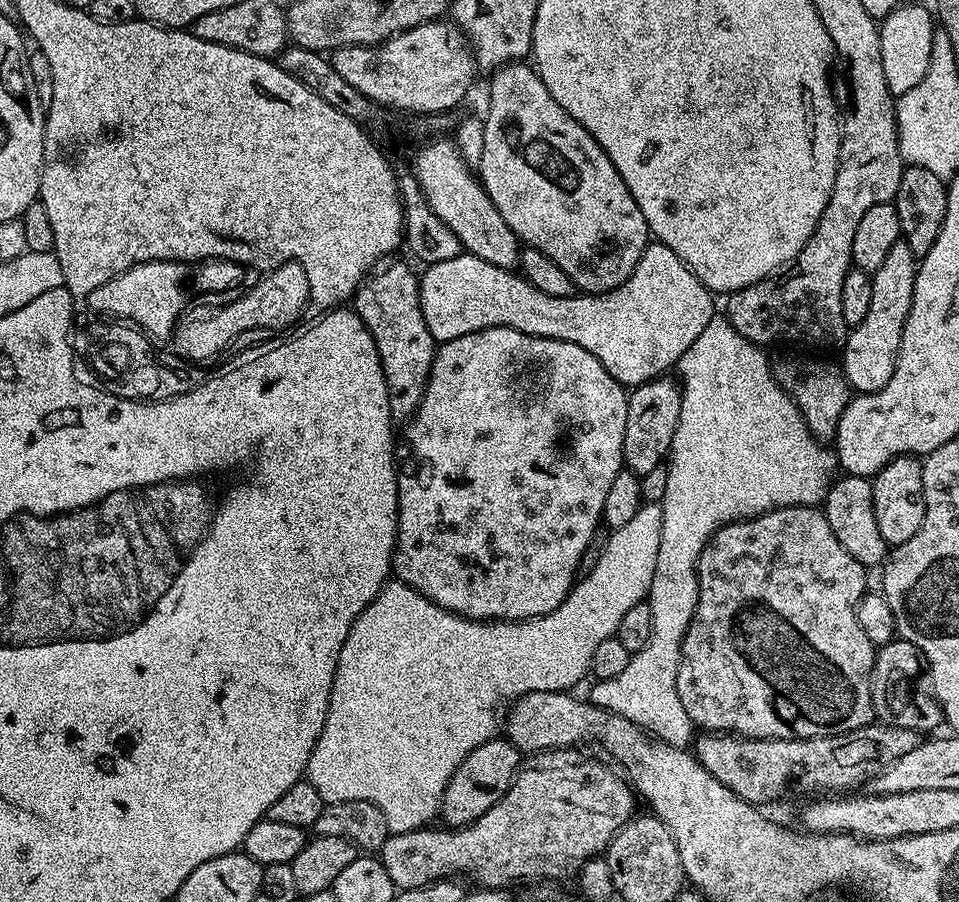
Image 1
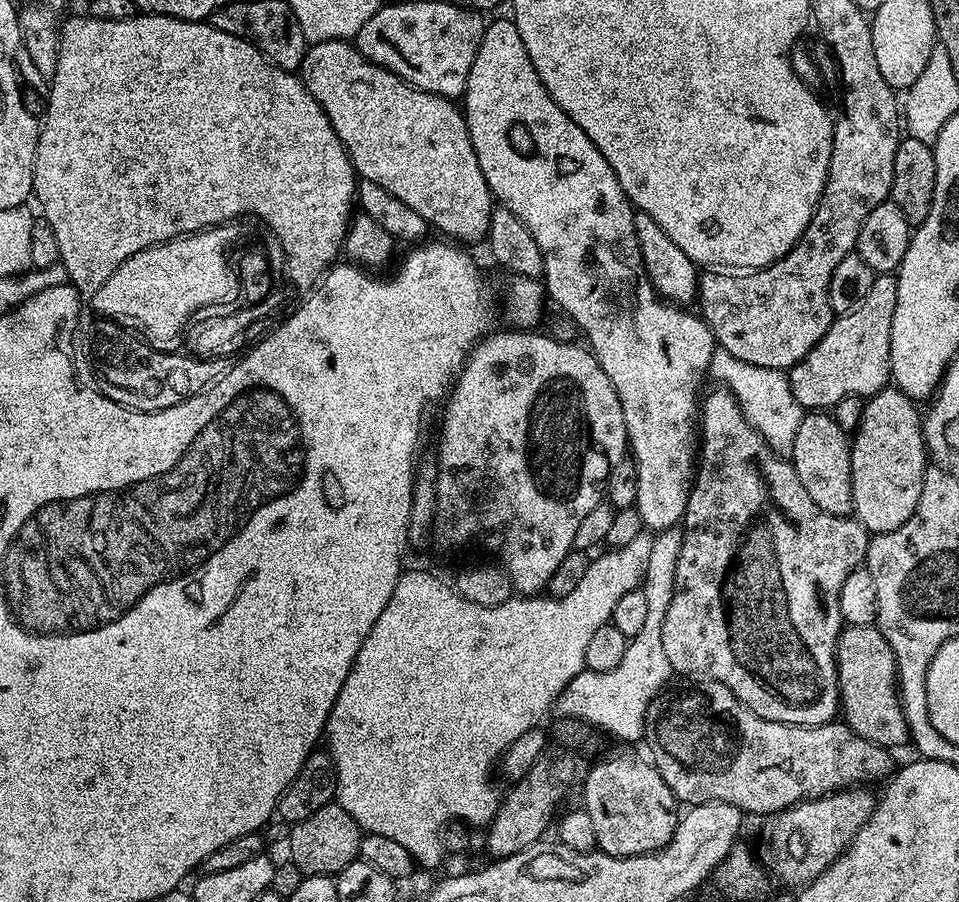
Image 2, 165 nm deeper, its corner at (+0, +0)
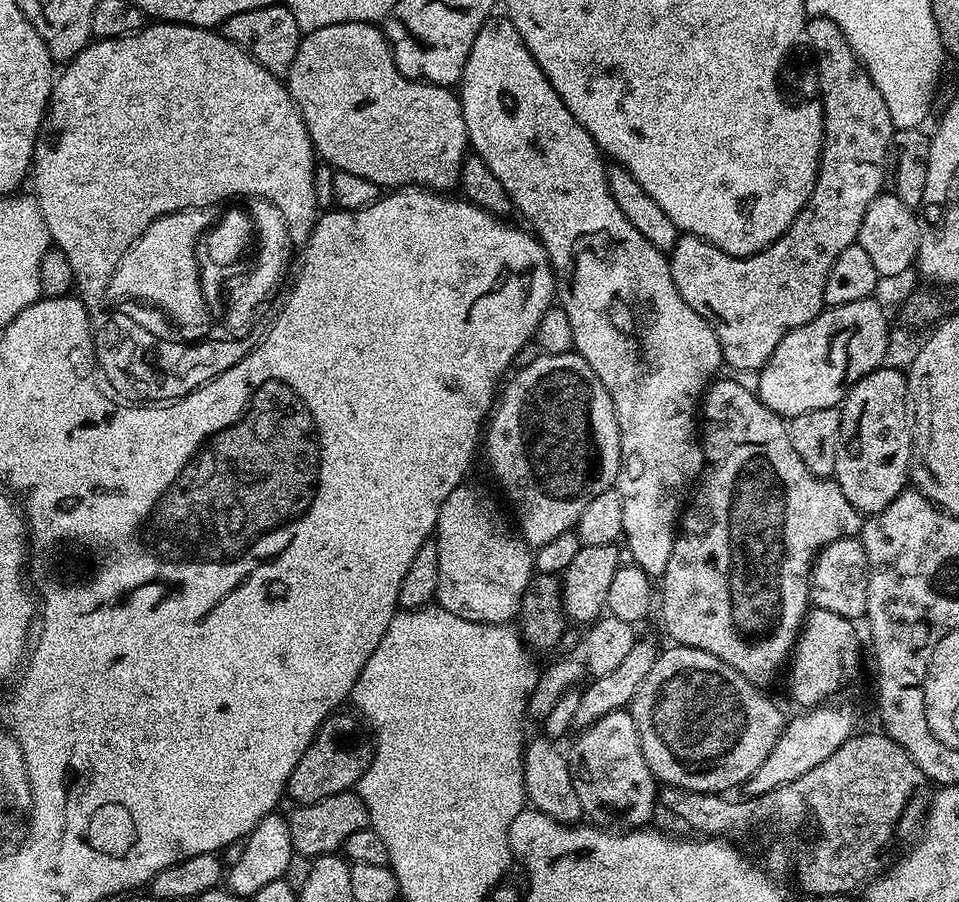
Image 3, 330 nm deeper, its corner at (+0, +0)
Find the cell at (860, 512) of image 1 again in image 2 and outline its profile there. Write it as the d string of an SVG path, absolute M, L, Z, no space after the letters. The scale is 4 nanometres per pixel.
M824 410L809 411L802 418L802 426L798 426L798 434L794 434L794 446L790 453L790 463L798 474L798 482L810 499L826 514L835 516L852 516L852 471L850 458L852 446L849 433L838 426L835 415Z

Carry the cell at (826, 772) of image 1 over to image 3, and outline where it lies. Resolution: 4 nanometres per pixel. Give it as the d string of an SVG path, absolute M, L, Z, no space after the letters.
M681 644L668 646L665 652L663 649L657 655L654 666L650 666L650 674L646 674L646 678L642 678L642 686L638 686L638 694L634 694L630 705L634 726L638 726L642 758L646 758L646 766L650 766L652 775L661 785L681 788L687 792L724 794L727 793L727 788L739 789L762 766L762 762L766 761L767 755L774 749L786 723L786 716L780 713L779 706L770 697L763 696L760 692L763 691L757 685L750 683L745 676L738 674L738 670L734 670L734 666L726 666L726 662L722 662L722 658L714 658L714 654L706 654L706 650L698 650Z

